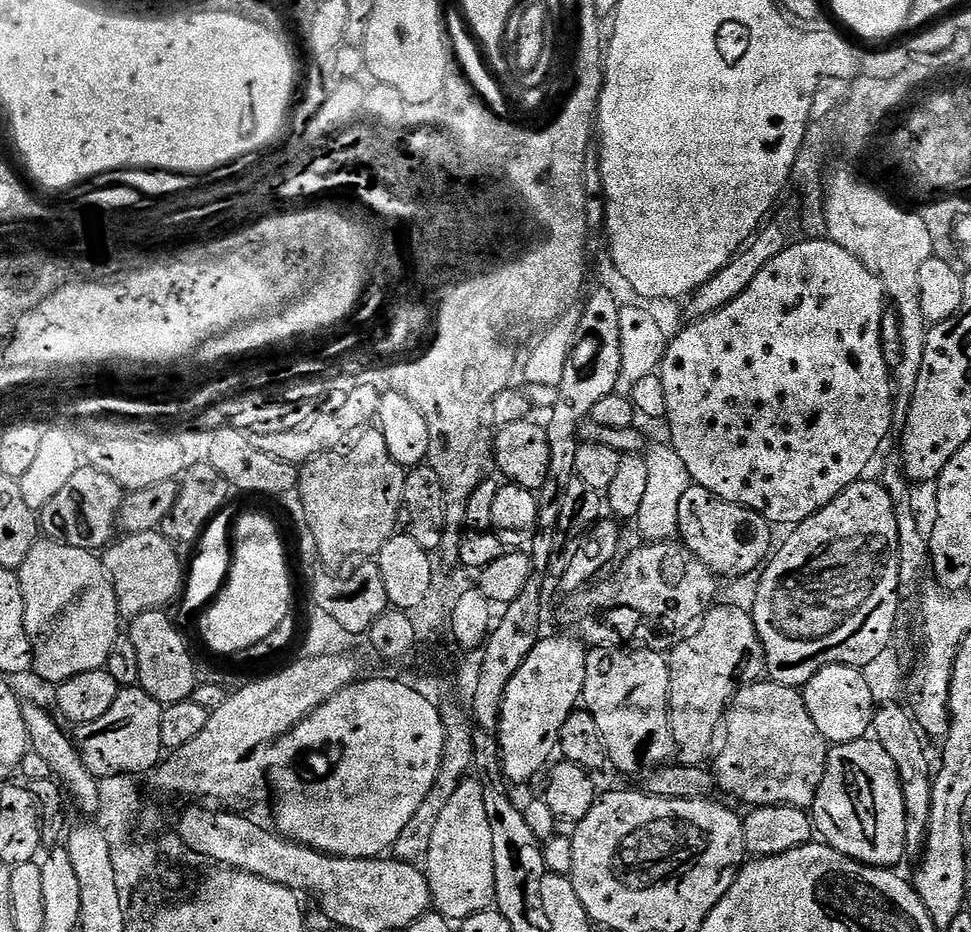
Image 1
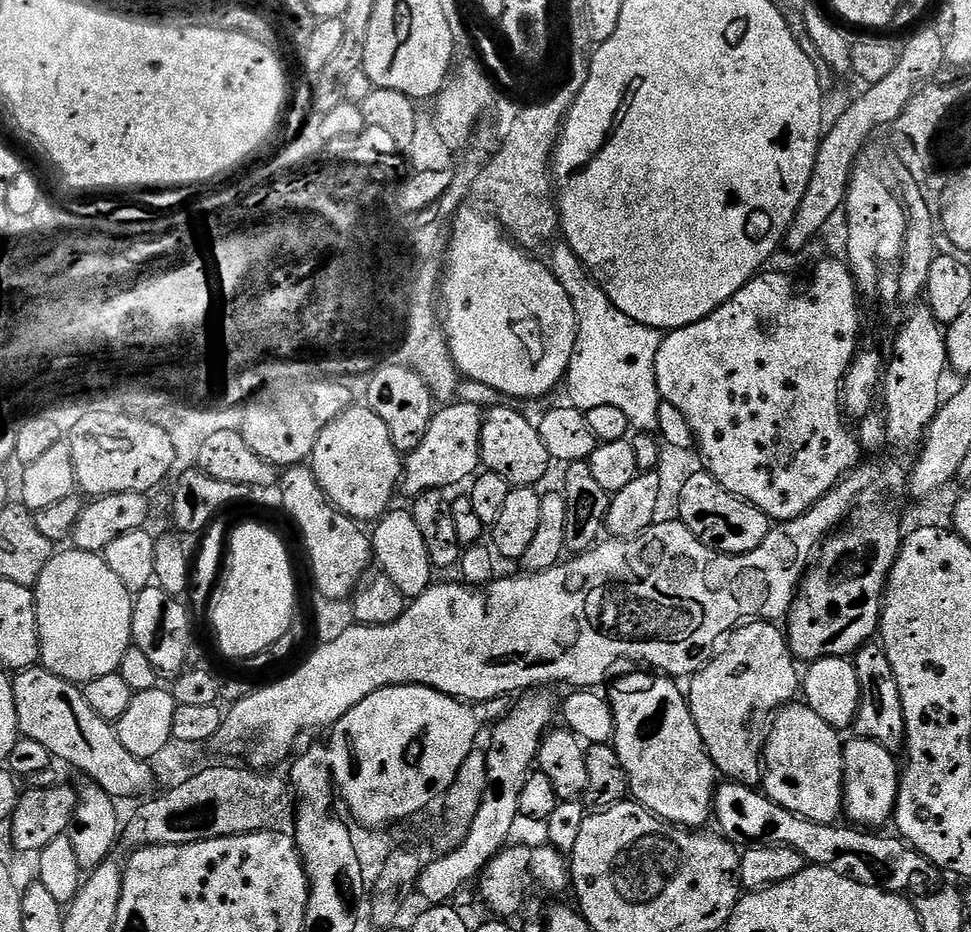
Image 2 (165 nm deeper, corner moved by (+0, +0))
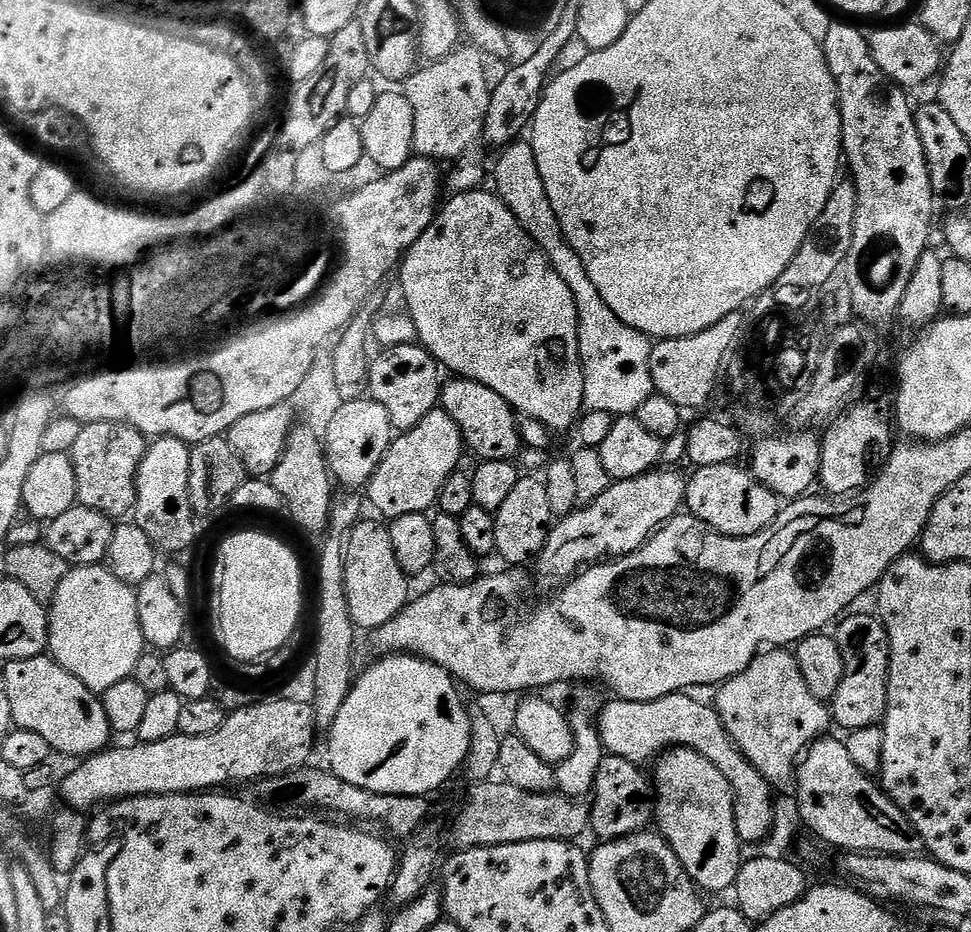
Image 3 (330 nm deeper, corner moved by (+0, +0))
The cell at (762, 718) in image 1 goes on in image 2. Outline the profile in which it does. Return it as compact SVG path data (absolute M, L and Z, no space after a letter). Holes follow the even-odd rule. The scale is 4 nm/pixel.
M789 702L779 709L771 717L772 729L768 732L768 737L762 740L762 791L778 806L782 806L786 810L790 810L799 816L810 818L810 822L822 822L823 824L837 823L844 812L844 746L845 741L840 740L841 733L837 729L832 728L826 722L822 722L822 718L818 718L818 714L814 714L814 710L810 710L808 705L803 702Z

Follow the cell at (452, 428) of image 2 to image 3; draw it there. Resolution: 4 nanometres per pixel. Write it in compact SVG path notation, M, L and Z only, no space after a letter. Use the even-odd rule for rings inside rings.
M436 407L418 426L409 432L399 433L386 450L378 470L368 480L366 493L368 500L389 521L402 518L406 514L427 513L428 508L437 507L442 486L446 478L460 467L460 459L466 456L466 445L454 418L443 408Z

